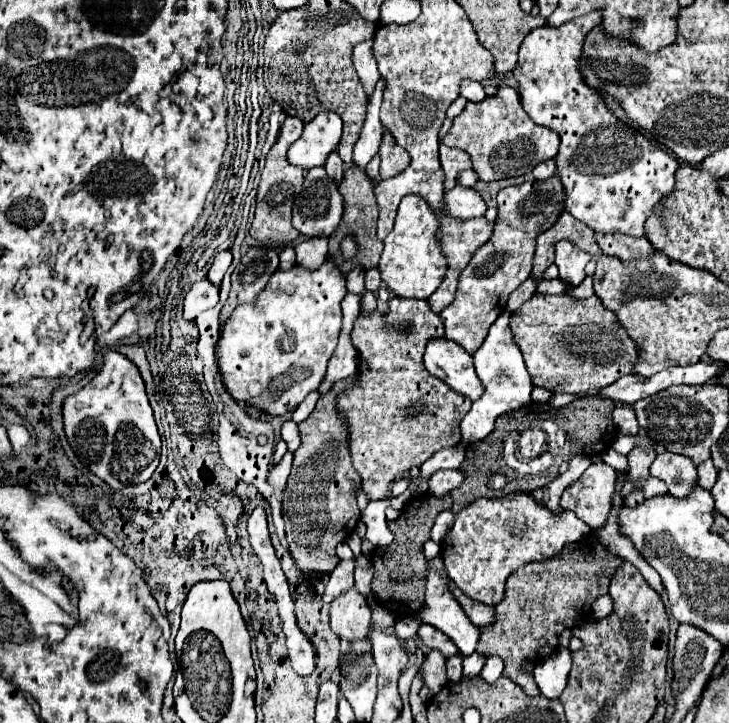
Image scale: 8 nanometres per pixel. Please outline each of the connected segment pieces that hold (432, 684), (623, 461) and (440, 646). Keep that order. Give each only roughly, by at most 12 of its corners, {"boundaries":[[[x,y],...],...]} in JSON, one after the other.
{"boundaries":[[[429,651],[421,663],[421,679],[431,695],[447,685],[446,660]],[[612,448],[602,453],[605,463],[616,471],[628,474],[629,466],[625,455]],[[419,627],[419,639],[427,649],[441,651],[447,659],[457,655],[455,643],[439,629]]]}

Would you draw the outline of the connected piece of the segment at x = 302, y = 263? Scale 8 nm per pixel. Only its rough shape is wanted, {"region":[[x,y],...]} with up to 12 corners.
{"region":[[327,239],[295,245],[297,265],[319,269],[327,257]]}

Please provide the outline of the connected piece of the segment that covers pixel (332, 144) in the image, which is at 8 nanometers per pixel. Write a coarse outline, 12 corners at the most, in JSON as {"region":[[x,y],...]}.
{"region":[[321,111],[305,123],[287,159],[303,169],[325,165],[341,139],[341,117]]}

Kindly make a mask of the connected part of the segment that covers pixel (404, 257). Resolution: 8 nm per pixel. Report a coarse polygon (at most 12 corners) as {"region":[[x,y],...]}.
{"region":[[405,195],[377,265],[397,297],[427,299],[445,275],[437,215]]}

